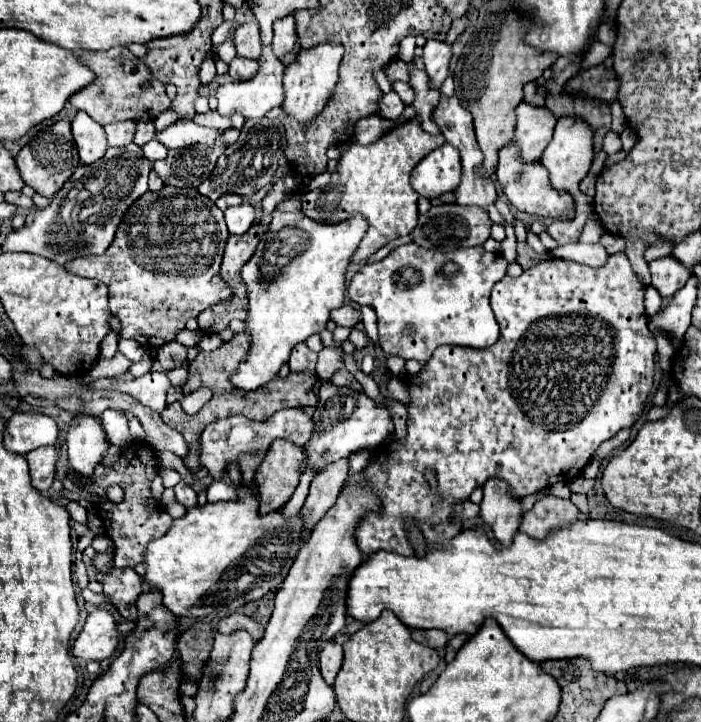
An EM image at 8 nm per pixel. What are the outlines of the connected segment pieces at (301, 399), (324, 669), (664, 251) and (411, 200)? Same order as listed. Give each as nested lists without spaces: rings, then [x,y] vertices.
[[[234,334],[234,338],[230,342],[224,342],[218,350],[212,350],[212,352],[198,352],[198,356],[190,362],[190,376],[188,376],[188,382],[184,384],[184,392],[188,394],[188,390],[198,390],[202,386],[208,386],[212,390],[212,398],[208,404],[204,404],[200,408],[198,414],[190,416],[182,410],[182,404],[180,402],[174,402],[170,404],[168,408],[164,408],[162,412],[162,420],[172,426],[174,430],[178,430],[184,440],[188,440],[188,458],[184,460],[186,466],[190,470],[198,470],[200,464],[200,434],[204,430],[204,426],[208,426],[210,422],[218,420],[218,418],[228,418],[228,416],[234,416],[234,414],[242,414],[250,420],[264,420],[268,416],[272,416],[274,412],[282,410],[282,408],[302,408],[302,406],[316,406],[316,396],[312,392],[312,386],[316,384],[316,378],[310,376],[310,374],[290,374],[288,378],[280,380],[280,378],[274,378],[270,380],[266,386],[260,386],[258,390],[252,390],[252,392],[242,392],[242,390],[236,390],[232,388],[230,384],[230,376],[232,372],[236,370],[238,362],[244,360],[246,356],[246,350],[248,350],[248,336],[246,334]]]
[[[330,640],[324,650],[320,652],[320,672],[322,672],[322,678],[326,680],[326,684],[334,684],[334,678],[342,666],[342,656],[344,656],[344,650],[342,650],[342,644],[336,644],[334,640]]]
[[[657,238],[656,242],[645,251],[644,259],[649,263],[652,260],[662,258],[662,256],[670,256],[672,248],[674,248],[674,242]]]
[[[416,120],[398,124],[394,130],[390,130],[374,144],[362,146],[354,142],[350,150],[340,158],[338,170],[332,174],[332,178],[340,178],[340,180],[332,180],[324,188],[306,192],[302,196],[302,212],[308,218],[322,224],[340,224],[348,220],[348,216],[352,214],[362,214],[368,220],[368,230],[350,260],[350,266],[356,266],[362,260],[368,260],[390,240],[412,232],[418,220],[418,206],[416,206],[418,192],[408,182],[410,170],[428,152],[432,152],[444,142],[446,140],[442,134],[430,136],[420,128]]]

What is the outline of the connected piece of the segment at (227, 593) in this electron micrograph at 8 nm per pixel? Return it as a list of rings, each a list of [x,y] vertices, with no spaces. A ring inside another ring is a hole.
[[[242,484],[238,502],[216,502],[190,508],[182,520],[174,520],[172,528],[162,538],[152,540],[144,550],[144,582],[150,590],[162,592],[164,606],[174,616],[212,622],[236,612],[242,604],[262,598],[270,588],[278,588],[282,584],[300,550],[302,520],[296,518],[294,524],[290,524],[280,512],[258,516],[258,500],[252,496],[252,490],[254,486]]]

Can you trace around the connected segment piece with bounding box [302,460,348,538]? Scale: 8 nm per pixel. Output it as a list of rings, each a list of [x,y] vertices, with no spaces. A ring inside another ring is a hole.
[[[338,460],[330,464],[322,472],[318,472],[310,484],[308,498],[302,506],[302,520],[304,520],[304,538],[310,536],[312,528],[322,520],[322,516],[336,504],[342,484],[346,480],[348,460]]]

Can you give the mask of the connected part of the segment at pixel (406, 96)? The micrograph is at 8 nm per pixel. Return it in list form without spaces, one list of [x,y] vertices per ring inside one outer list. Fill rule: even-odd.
[[[394,82],[394,84],[392,84],[392,90],[402,98],[404,104],[412,104],[414,90],[410,88],[410,84],[406,84],[406,82]]]

